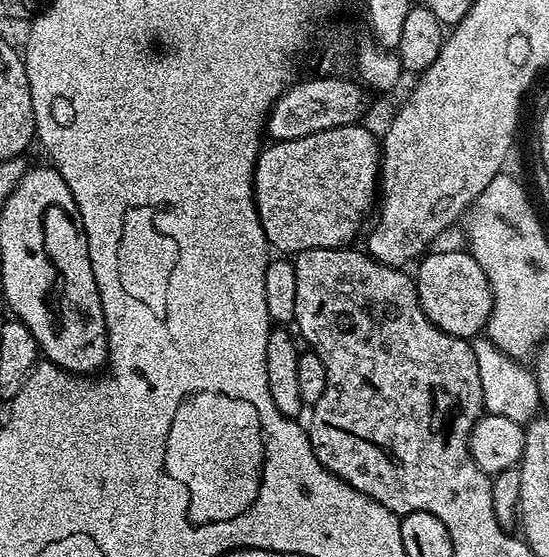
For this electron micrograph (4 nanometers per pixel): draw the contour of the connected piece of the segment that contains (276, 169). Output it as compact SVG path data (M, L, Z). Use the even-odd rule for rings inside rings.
M363 124L329 128L301 140L275 142L260 149L255 165L255 207L268 247L287 256L314 246L343 248L364 229L363 221L372 213L377 202L377 187L381 177L381 142Z

